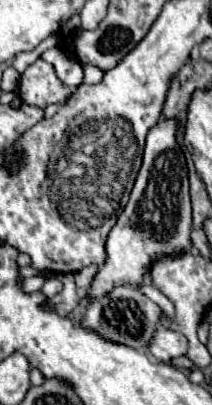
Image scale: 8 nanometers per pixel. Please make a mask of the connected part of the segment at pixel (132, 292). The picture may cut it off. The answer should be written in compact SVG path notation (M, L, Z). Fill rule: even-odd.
M115 286L109 294L105 294L101 300L97 298L91 308L85 312L83 322L87 328L99 332L101 336L131 346L139 352L147 350L147 344L155 332L155 324L159 322L161 310L155 302L151 302L145 294L141 294L137 288L133 286Z

